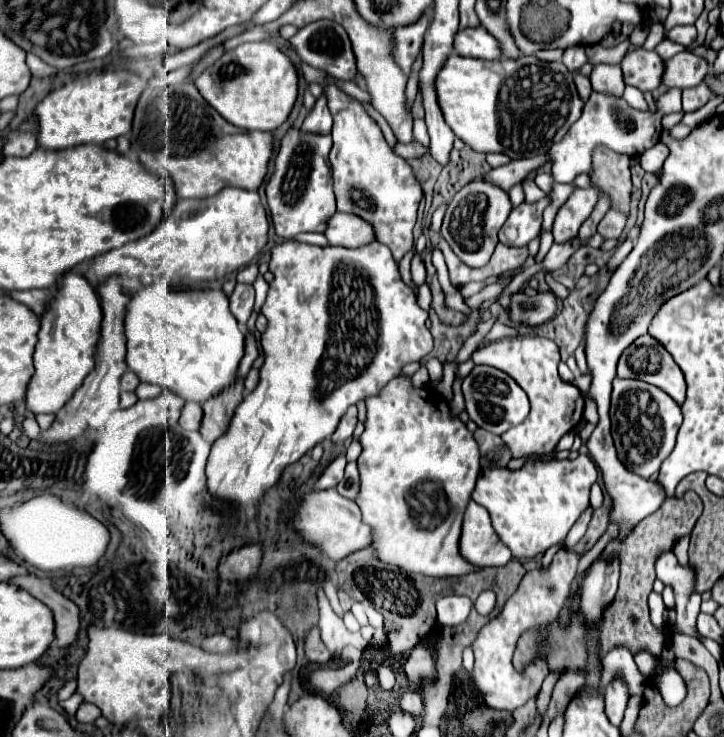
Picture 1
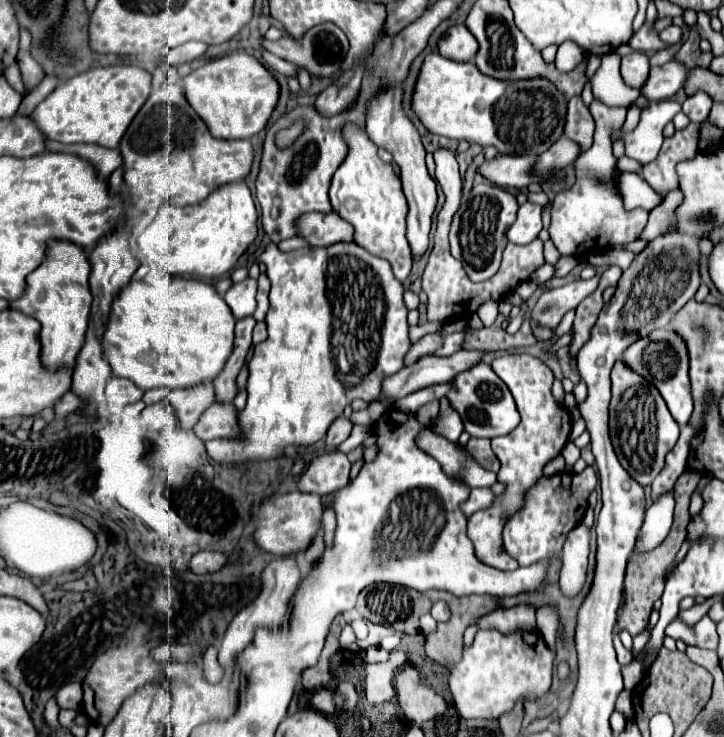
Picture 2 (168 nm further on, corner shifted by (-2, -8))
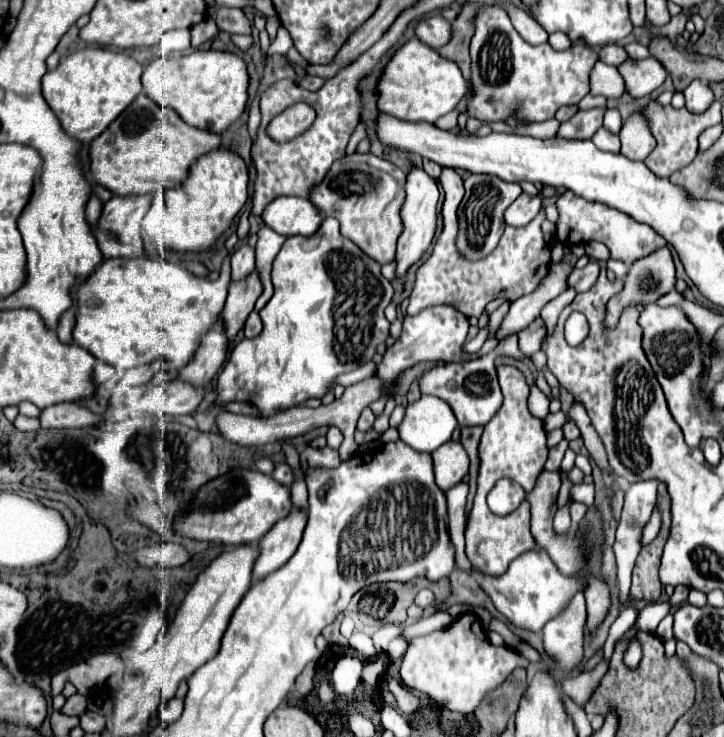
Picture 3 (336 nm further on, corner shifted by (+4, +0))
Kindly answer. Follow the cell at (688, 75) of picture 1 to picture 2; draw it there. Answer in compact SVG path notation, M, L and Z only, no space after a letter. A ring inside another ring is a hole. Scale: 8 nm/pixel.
M670 61L660 67L652 67L646 85L642 87L642 95L650 101L662 101L676 95L684 89L684 81L688 79L688 67L680 61Z

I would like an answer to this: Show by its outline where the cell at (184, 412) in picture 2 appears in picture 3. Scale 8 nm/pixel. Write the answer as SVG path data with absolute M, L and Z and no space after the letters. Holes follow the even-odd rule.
M218 317L214 329L210 329L210 333L202 337L202 349L194 353L194 361L190 361L190 365L186 365L186 369L180 371L178 379L184 379L196 387L210 383L212 377L224 365L226 353L228 353L228 337L224 333L222 319Z

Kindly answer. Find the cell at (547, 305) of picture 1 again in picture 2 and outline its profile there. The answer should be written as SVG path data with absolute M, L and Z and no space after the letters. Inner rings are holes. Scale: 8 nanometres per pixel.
M598 275L588 281L578 279L560 289L544 291L532 309L532 319L536 321L536 325L548 325L550 329L556 329L562 317L570 309L576 309L578 303L596 289L596 285L598 285Z

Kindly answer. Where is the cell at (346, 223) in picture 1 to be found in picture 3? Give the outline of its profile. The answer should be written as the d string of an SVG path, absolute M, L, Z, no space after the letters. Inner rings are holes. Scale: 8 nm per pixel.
M276 197L262 211L264 225L280 235L310 235L322 223L322 215L308 199L302 197Z

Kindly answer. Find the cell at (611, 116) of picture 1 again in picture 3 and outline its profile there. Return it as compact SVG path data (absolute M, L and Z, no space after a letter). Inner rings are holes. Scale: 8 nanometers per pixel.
M636 111L634 115L630 115L630 119L624 123L624 127L620 129L620 141L622 141L620 153L630 161L644 161L648 153L654 149L656 141L650 135L648 123L642 117L642 111Z

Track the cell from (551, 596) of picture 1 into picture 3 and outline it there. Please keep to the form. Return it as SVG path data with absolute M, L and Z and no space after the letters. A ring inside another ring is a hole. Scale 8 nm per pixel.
M464 613L442 631L414 637L402 659L400 677L404 687L428 695L446 709L472 713L488 691L496 689L516 667L526 665L528 659L510 647L494 647L486 637L484 627L478 623L478 617L474 613Z

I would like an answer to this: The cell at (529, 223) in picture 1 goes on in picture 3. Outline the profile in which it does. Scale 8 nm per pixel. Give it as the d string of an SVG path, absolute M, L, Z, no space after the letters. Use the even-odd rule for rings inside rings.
M522 193L504 213L506 217L506 223L512 225L512 227L524 227L528 225L540 211L540 195L526 195Z

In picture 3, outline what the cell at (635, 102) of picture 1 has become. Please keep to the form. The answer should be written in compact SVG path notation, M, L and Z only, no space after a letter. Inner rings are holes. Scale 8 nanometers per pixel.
M614 107L614 109L606 109L606 115L604 115L604 127L612 133L618 133L622 129L622 117L620 117L620 111Z

